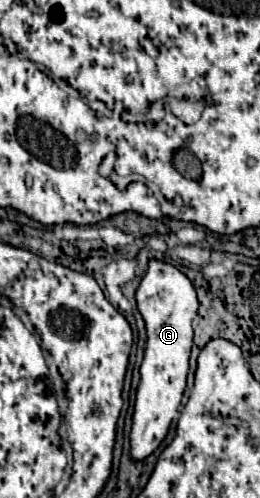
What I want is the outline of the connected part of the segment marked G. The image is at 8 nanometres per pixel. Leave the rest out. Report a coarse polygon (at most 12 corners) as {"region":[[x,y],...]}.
{"region":[[150,261],[148,329],[130,453],[148,457],[178,413],[198,311],[190,279]]}

